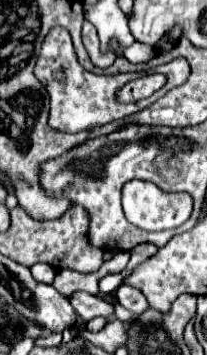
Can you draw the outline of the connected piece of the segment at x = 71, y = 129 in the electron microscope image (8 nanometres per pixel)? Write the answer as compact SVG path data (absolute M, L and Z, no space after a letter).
M55 27L47 35L47 39L45 39L45 43L43 43L43 47L39 50L39 55L37 55L37 62L34 68L35 76L43 83L45 89L49 91L49 97L51 97L49 123L51 123L51 127L61 129L65 133L77 133L77 131L83 131L83 129L91 129L91 127L105 125L109 121L133 115L133 113L145 109L147 105L155 103L161 95L165 95L173 87L183 85L191 75L189 63L185 59L181 59L181 57L173 59L171 63L165 63L165 65L157 67L155 71L163 73L167 77L167 85L163 85L159 91L155 91L147 99L139 99L139 101L133 101L133 103L121 103L121 101L117 101L119 89L125 83L141 77L141 73L123 73L123 75L113 75L111 77L111 75L95 75L91 71L85 71L77 63L77 57L75 57L73 45L71 45L71 37L63 27Z

